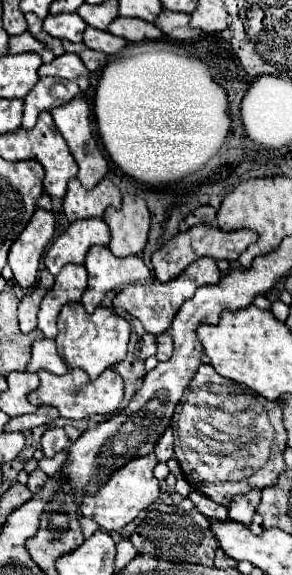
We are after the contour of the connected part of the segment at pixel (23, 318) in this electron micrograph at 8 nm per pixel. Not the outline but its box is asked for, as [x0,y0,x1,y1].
[18,276,50,332]

